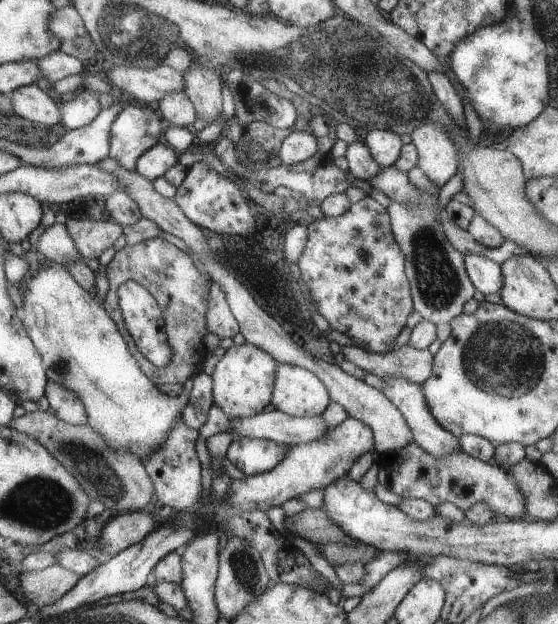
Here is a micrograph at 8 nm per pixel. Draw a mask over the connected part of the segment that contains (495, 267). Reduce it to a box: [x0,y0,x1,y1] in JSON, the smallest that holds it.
[464,254,503,294]

